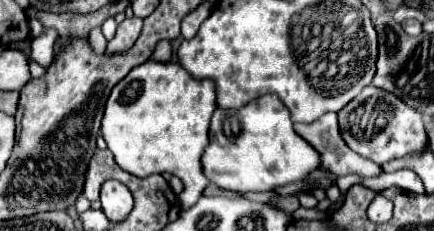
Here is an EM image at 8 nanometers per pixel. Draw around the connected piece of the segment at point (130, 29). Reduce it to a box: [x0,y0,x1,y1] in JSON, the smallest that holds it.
[106,17,142,53]

